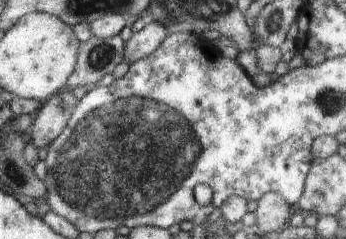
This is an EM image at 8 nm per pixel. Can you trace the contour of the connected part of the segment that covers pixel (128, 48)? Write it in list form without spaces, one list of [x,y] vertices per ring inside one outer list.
[[[156,21],[144,24],[143,28],[134,32],[132,37],[125,43],[124,59],[129,64],[133,64],[154,53],[162,45],[162,41],[168,37],[168,35],[166,36],[166,29],[168,27],[164,27]]]

